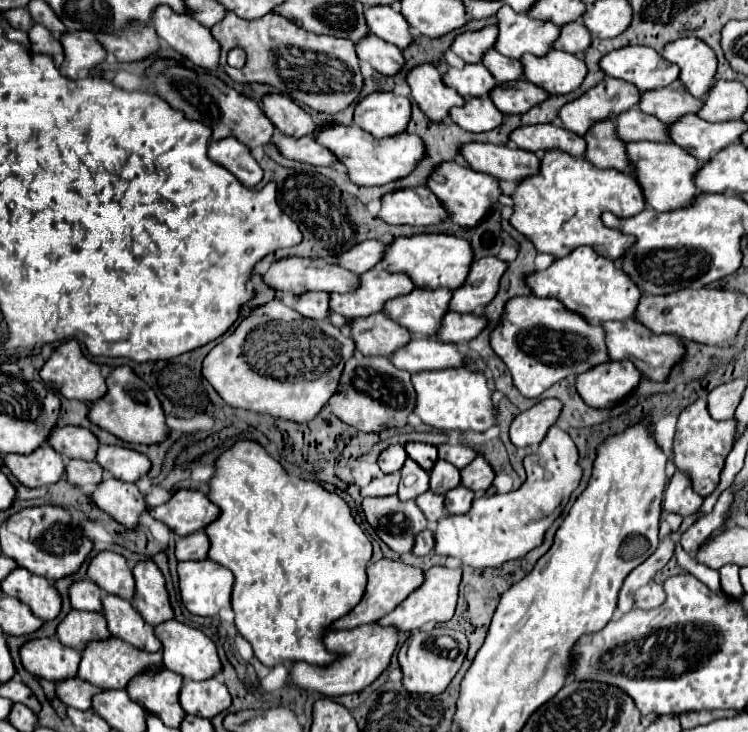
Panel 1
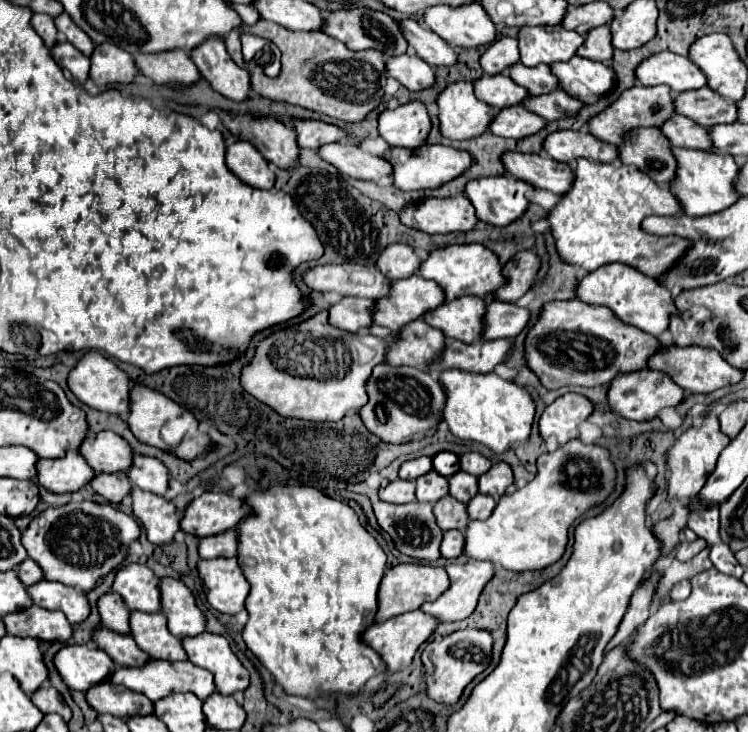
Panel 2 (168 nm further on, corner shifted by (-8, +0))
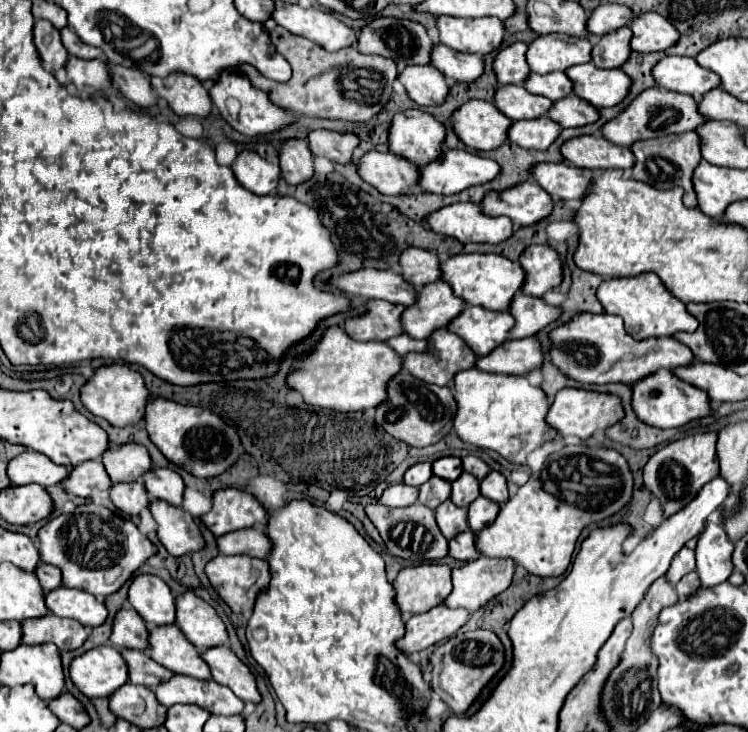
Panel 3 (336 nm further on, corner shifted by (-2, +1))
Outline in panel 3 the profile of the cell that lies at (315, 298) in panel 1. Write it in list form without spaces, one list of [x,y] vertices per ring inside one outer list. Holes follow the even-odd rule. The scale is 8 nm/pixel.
[[[367,301],[365,313],[345,319],[343,331],[357,341],[387,341],[393,335],[403,333],[399,315],[405,305],[395,305],[389,301]]]

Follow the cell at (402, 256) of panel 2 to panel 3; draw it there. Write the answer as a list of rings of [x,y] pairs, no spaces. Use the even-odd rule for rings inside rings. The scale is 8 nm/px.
[[[405,249],[405,253],[401,253],[399,267],[405,281],[409,281],[415,289],[437,281],[441,275],[437,255],[425,249]]]

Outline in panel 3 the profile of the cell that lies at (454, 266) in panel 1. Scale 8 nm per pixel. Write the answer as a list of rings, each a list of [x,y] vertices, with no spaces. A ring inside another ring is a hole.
[[[459,253],[449,257],[441,263],[441,279],[451,285],[453,293],[465,301],[465,305],[483,305],[491,311],[505,311],[509,309],[511,297],[523,285],[525,273],[519,263],[509,261],[503,255],[485,255],[485,253]]]

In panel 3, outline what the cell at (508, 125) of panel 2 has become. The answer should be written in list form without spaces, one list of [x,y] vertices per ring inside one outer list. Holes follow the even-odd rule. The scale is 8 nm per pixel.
[[[547,115],[533,121],[513,121],[509,127],[509,141],[517,143],[523,149],[545,151],[557,139],[559,131],[561,127]]]

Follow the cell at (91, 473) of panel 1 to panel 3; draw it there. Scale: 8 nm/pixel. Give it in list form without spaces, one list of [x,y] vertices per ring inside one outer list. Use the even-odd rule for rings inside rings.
[[[139,481],[113,483],[113,489],[109,489],[109,499],[125,515],[139,515],[139,511],[149,505],[147,491]]]

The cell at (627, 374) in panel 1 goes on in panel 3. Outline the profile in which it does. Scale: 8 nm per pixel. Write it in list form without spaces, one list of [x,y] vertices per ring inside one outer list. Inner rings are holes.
[[[661,369],[661,373],[653,373],[653,377],[647,377],[647,379],[643,377],[639,383],[633,383],[631,389],[633,389],[631,405],[637,417],[641,417],[641,421],[645,421],[647,425],[653,425],[659,429],[681,427],[693,419],[709,415],[711,411],[705,391],[679,381],[669,369]]]

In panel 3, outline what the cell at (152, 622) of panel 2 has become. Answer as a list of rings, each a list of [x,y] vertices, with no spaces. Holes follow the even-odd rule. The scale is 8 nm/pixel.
[[[157,625],[147,631],[149,657],[173,673],[189,675],[195,679],[211,679],[207,663],[175,625]]]

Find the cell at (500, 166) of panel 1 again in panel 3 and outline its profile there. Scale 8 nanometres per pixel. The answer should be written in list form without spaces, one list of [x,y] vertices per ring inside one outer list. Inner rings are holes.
[[[541,163],[533,165],[531,177],[553,199],[581,199],[587,193],[593,171],[573,167],[569,163]]]

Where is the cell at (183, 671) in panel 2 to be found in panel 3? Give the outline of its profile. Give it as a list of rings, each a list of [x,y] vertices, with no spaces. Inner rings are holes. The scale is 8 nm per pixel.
[[[175,675],[169,681],[153,687],[153,693],[161,705],[171,707],[175,703],[191,703],[207,709],[215,715],[235,715],[241,713],[243,701],[237,699],[227,687],[215,681],[201,681],[195,677]]]

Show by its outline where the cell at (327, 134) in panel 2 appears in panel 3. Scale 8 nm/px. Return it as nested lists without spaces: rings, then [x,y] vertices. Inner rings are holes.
[[[317,129],[307,135],[309,149],[313,155],[325,157],[337,163],[349,163],[353,157],[353,149],[359,145],[359,139],[353,133],[337,133]]]

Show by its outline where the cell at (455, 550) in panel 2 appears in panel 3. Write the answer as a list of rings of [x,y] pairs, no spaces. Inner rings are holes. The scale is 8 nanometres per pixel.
[[[465,531],[465,533],[461,533],[461,537],[453,537],[453,541],[449,541],[449,555],[459,561],[477,559],[479,553],[475,551],[473,535],[475,535],[473,531]]]

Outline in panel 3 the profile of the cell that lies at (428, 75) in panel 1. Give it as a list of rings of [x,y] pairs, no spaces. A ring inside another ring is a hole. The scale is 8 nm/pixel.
[[[469,99],[451,115],[453,133],[471,149],[489,151],[507,141],[511,119],[495,109],[493,103]]]

